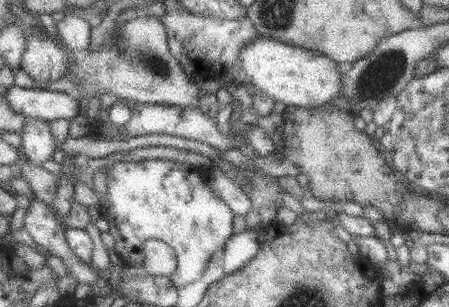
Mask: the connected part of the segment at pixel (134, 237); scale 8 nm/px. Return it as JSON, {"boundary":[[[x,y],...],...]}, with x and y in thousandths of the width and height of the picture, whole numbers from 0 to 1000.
{"boundary":[[[258,518],[241,573],[241,671],[227,678],[227,687],[243,730],[243,756],[258,782],[256,808],[285,863],[321,863],[321,788],[336,779],[361,782],[388,805],[396,831],[396,879],[379,899],[396,938],[430,925],[454,899],[477,824],[499,818],[503,792],[521,765],[514,730],[521,730],[528,700],[481,622],[472,622],[457,560],[452,547],[374,518],[283,528]]]}

